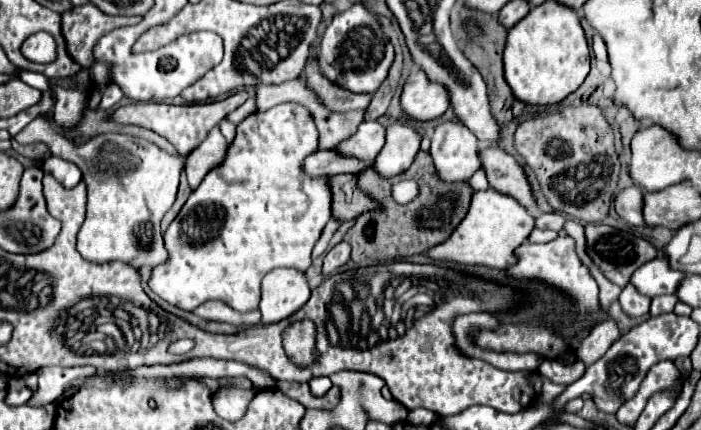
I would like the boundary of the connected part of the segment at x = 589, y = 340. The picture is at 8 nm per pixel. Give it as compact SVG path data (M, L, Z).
M605 321L601 325L597 325L579 345L577 349L577 359L585 361L585 365L595 363L595 359L599 359L609 347L611 343L619 339L619 329L615 323Z

